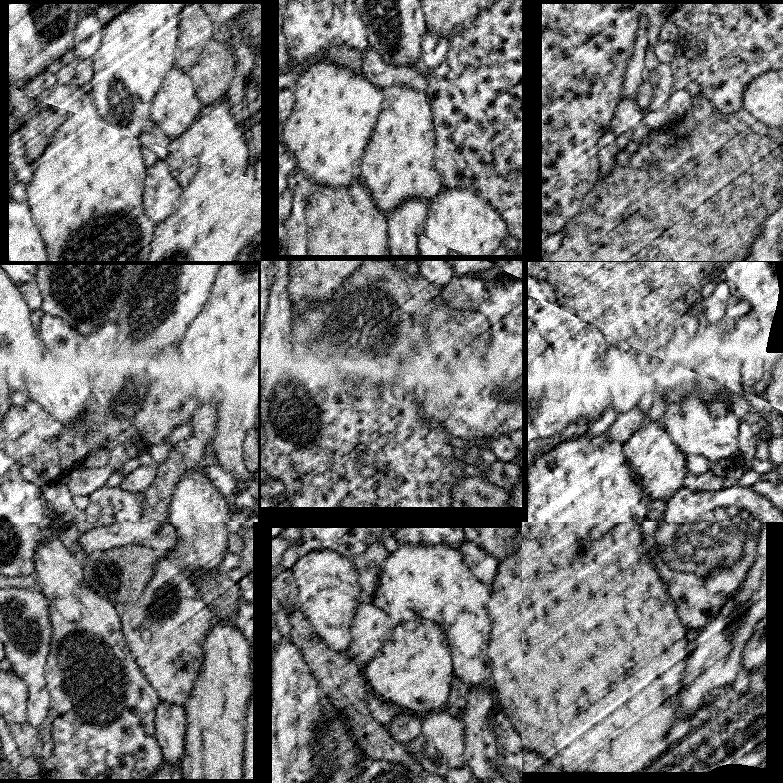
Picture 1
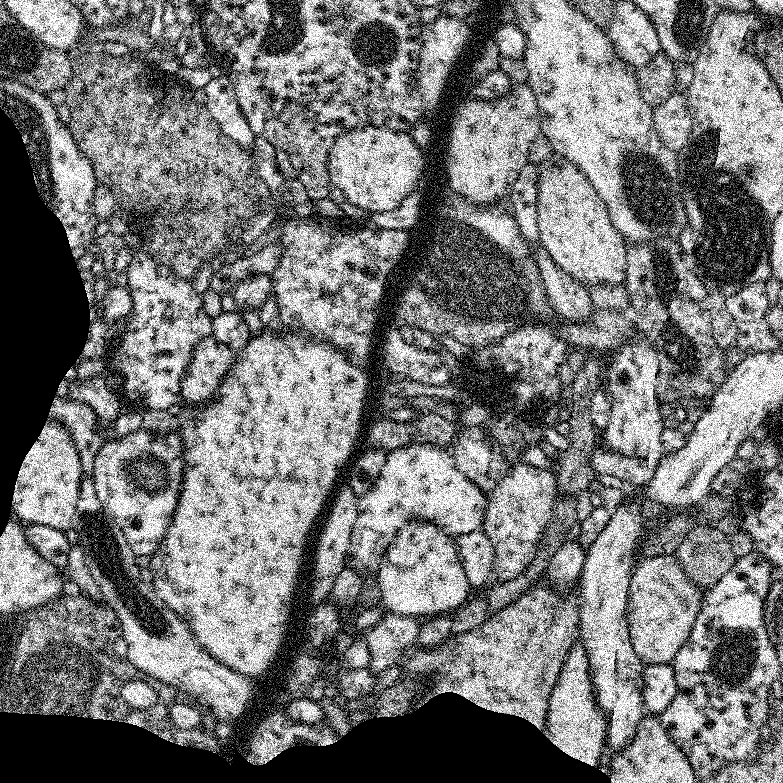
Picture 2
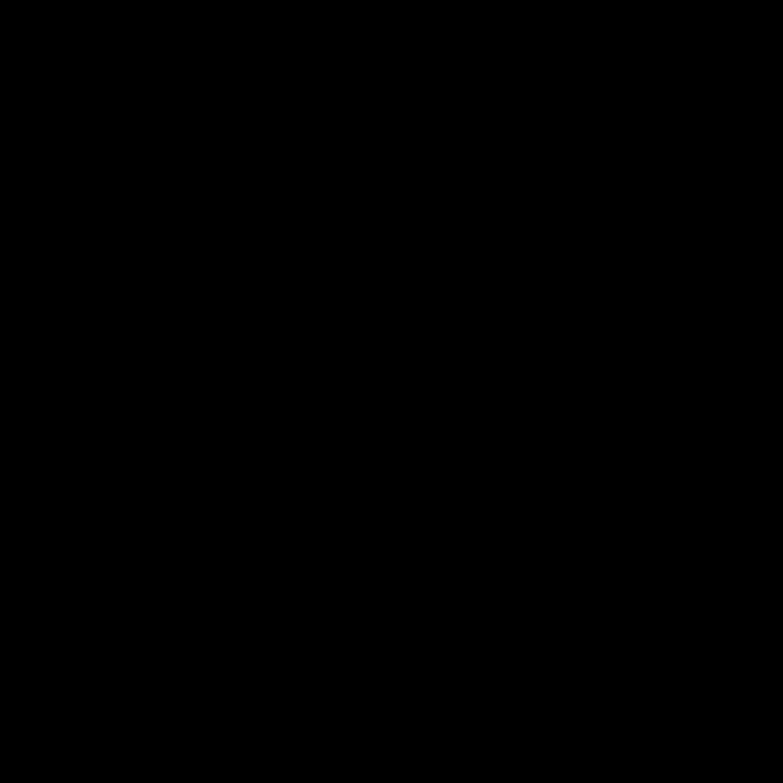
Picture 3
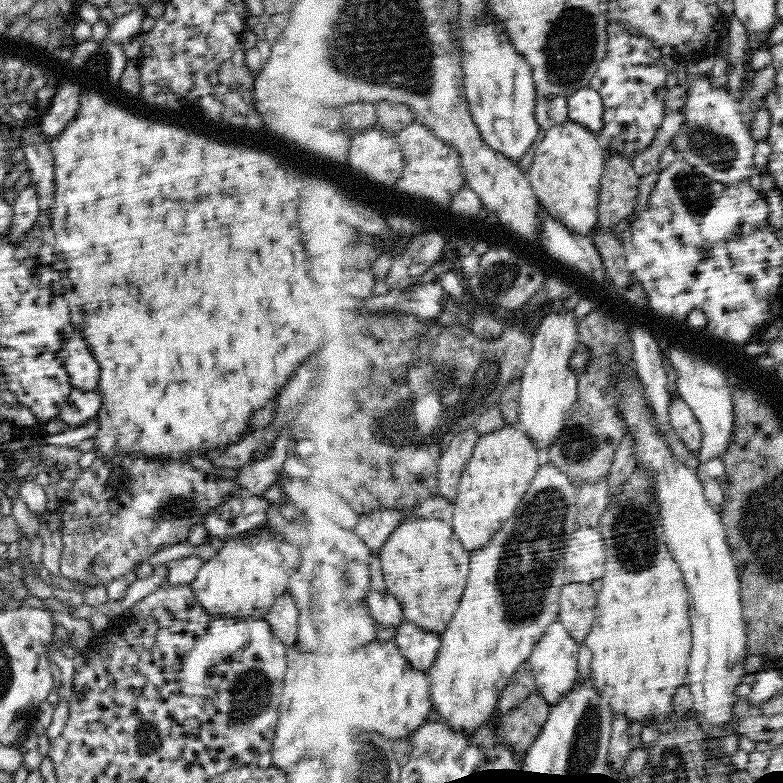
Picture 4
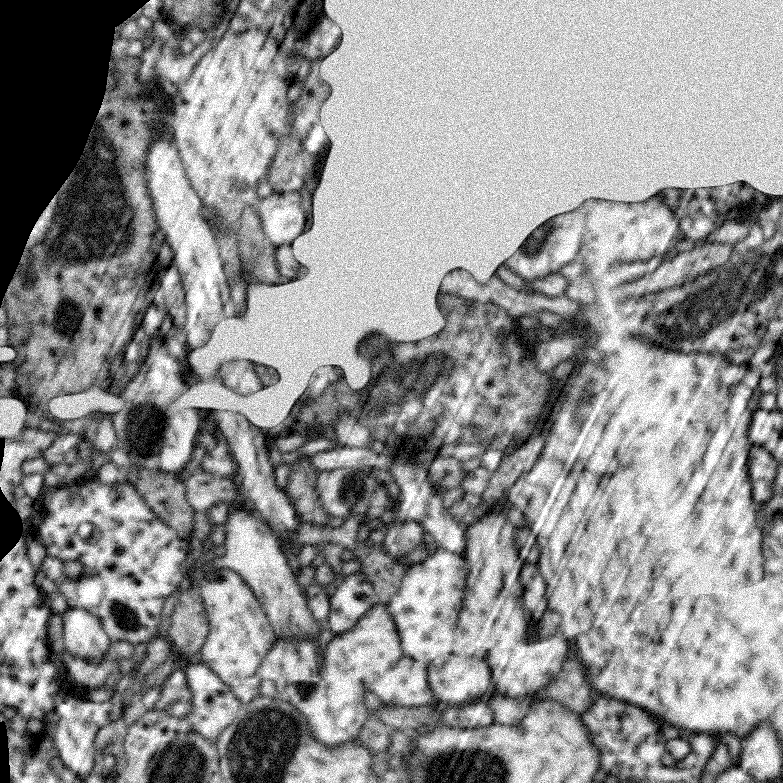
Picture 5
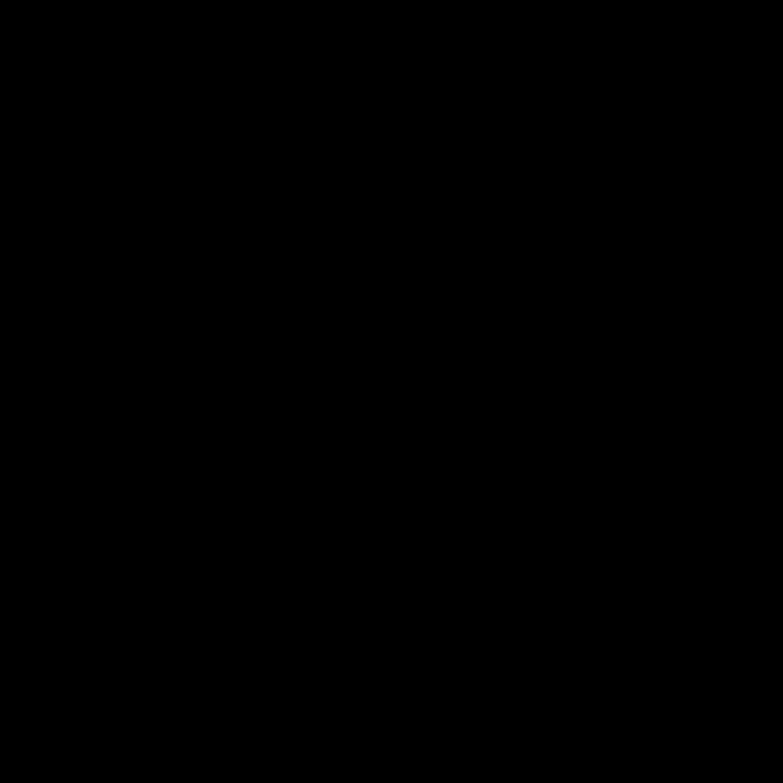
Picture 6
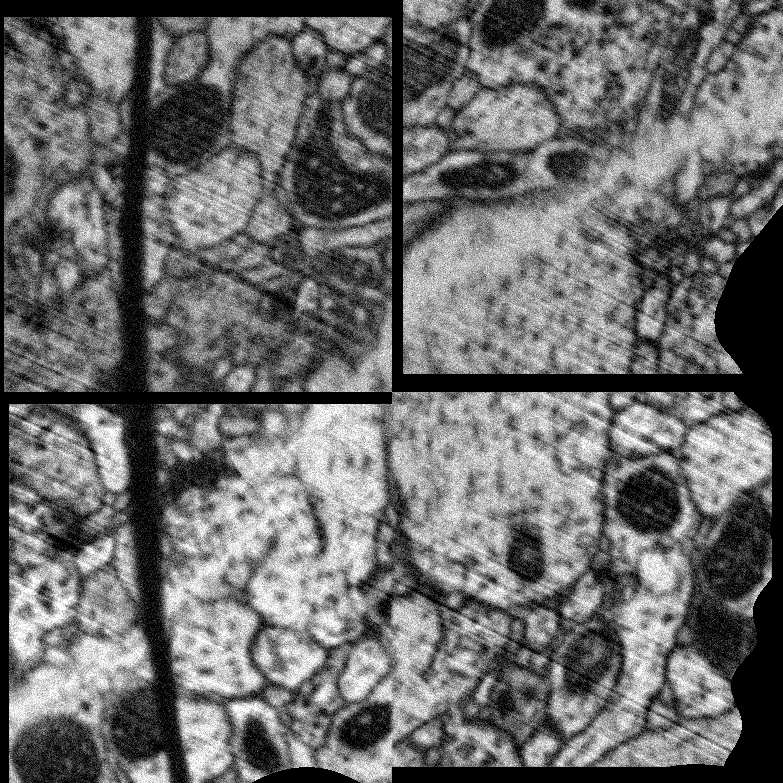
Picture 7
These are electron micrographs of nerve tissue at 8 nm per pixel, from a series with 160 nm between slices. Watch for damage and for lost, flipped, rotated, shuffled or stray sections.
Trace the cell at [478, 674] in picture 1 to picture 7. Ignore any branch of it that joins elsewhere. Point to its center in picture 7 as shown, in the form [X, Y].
[304, 588]

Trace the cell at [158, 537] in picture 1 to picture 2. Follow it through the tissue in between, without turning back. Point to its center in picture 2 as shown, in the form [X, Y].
[604, 462]

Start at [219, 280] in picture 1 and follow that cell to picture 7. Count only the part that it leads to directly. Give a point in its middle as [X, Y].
[211, 203]

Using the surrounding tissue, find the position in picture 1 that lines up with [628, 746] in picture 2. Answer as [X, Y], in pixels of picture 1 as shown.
[190, 766]

